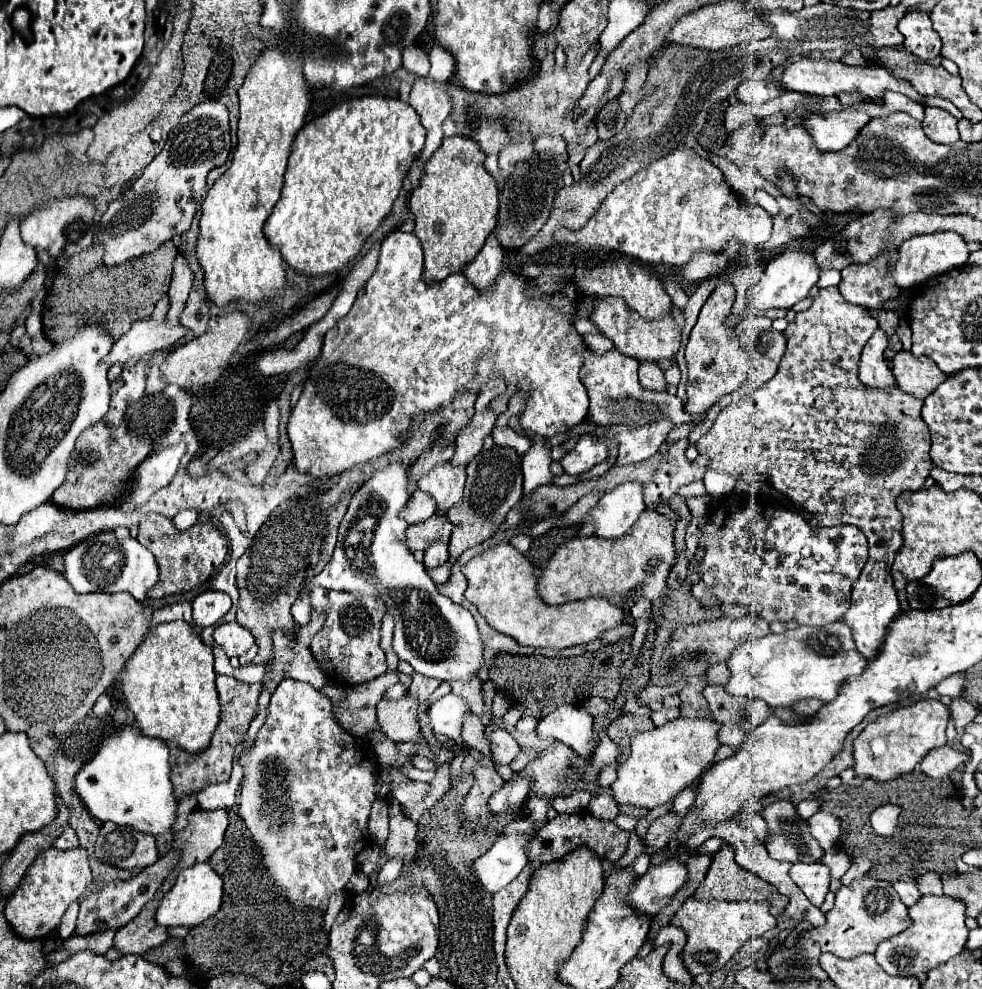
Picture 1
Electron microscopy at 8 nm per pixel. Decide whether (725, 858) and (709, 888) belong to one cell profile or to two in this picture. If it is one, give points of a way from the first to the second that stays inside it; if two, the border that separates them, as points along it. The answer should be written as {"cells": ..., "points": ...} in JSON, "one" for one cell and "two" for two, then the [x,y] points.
{"cells":"one","points":[[711,874]]}

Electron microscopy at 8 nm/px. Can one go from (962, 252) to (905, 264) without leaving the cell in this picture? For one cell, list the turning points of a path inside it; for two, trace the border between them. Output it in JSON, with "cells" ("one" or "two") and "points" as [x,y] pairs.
{"cells":"one","points":[[918,244],[904,259]]}

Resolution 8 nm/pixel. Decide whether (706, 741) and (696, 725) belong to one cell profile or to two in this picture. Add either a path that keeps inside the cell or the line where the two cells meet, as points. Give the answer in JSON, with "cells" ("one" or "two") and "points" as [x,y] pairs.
{"cells":"one","points":[[704,733]]}

